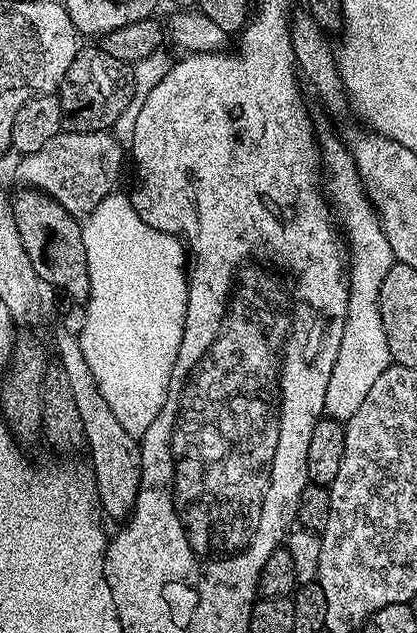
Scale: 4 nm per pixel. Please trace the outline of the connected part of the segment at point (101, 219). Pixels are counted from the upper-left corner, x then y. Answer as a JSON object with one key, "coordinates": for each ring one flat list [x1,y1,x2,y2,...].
{"coordinates":[[114,191,101,199,91,213,86,214,82,222,83,238,85,239,85,259,89,271,89,295,85,302,87,310,83,313,83,330,78,330,77,336,81,343,81,351,85,355,85,361,89,363,89,371,93,371,93,379,105,399,109,403,109,411,117,415,117,423,129,431,136,439,142,438,143,432,157,419,157,411,167,398,169,391,169,379,173,371,173,363,177,363,177,351,181,351,181,335,185,331,185,313,187,311,187,271,189,268,189,254,184,242,173,233,158,233,156,229,144,223,139,212,131,205,130,196,126,192]]}

